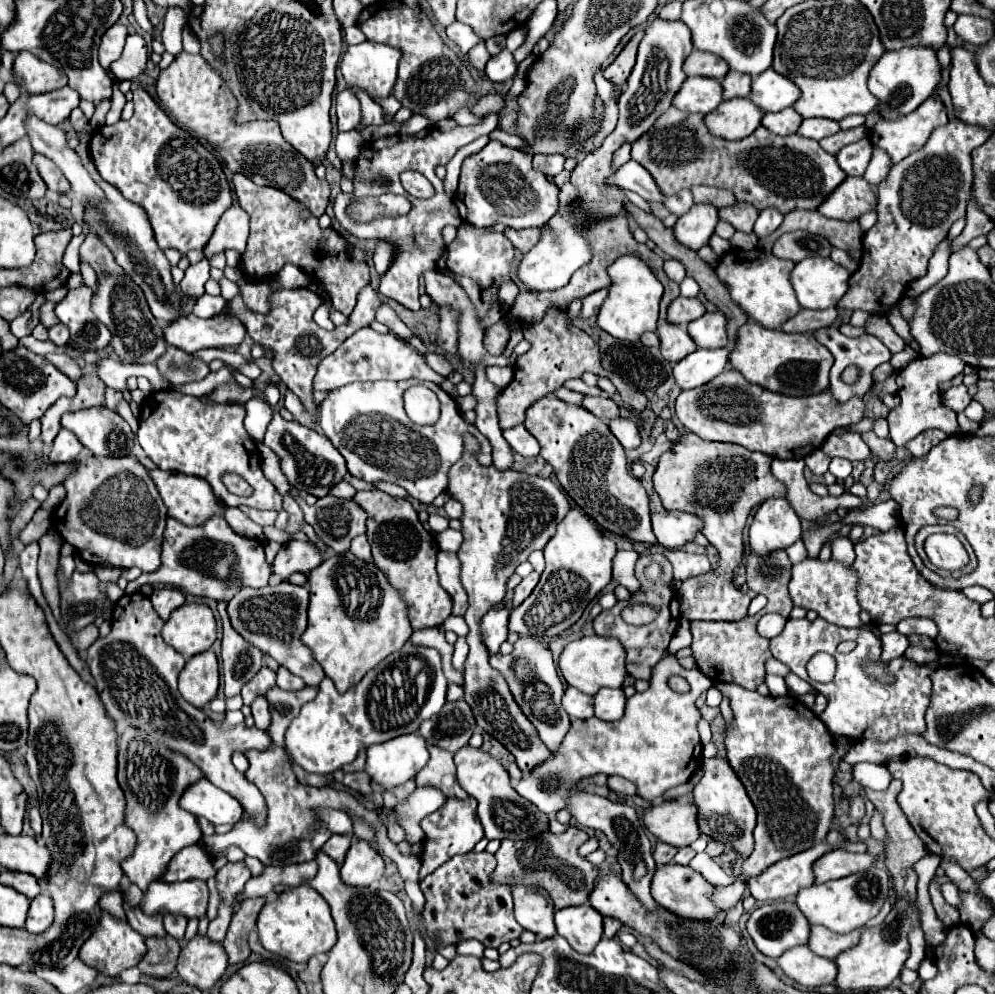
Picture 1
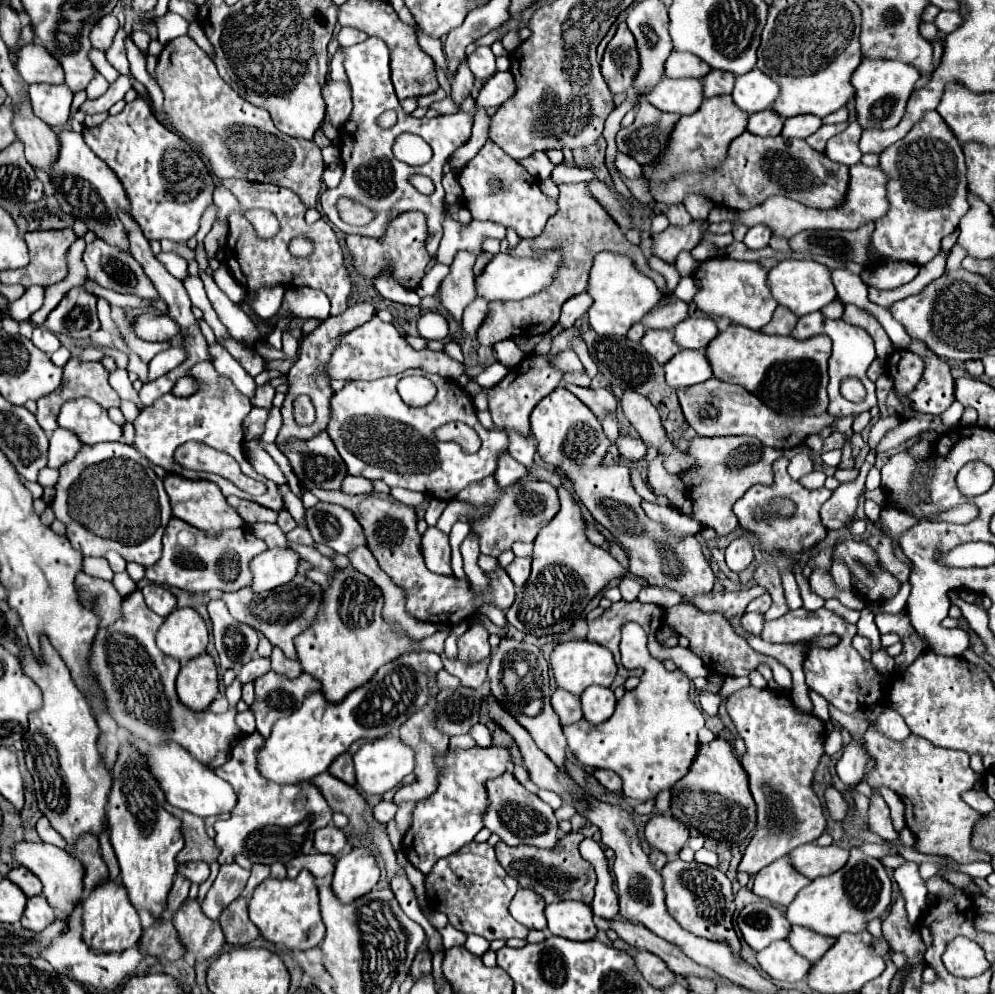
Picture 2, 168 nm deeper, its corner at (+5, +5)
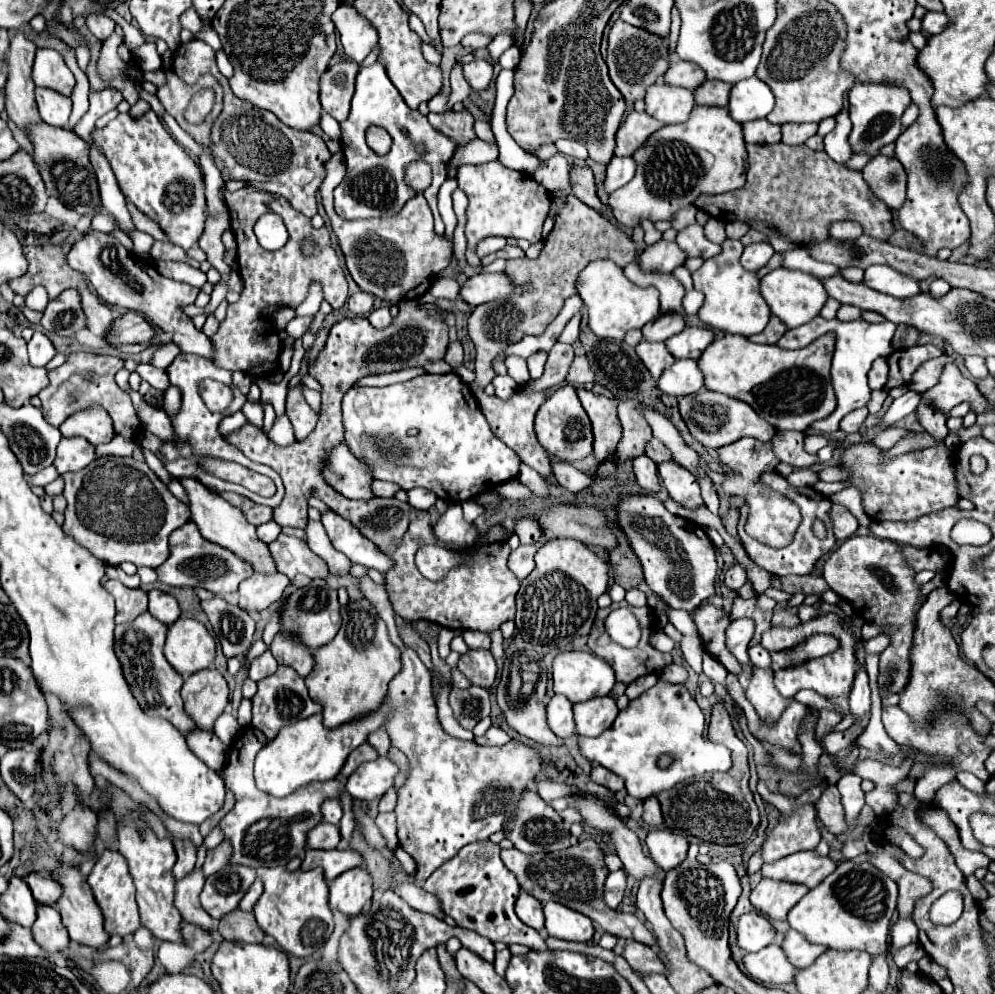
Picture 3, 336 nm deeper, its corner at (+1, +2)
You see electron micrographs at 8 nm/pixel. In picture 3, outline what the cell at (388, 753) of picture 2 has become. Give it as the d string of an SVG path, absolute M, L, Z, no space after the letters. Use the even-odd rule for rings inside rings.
M378 756L376 760L358 766L358 770L348 778L346 790L356 800L376 800L394 786L398 774L400 768L388 756Z

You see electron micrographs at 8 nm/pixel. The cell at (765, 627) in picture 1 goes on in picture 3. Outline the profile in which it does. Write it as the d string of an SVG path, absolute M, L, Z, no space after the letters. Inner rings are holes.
M738 618L738 620L732 620L726 630L726 646L738 658L738 662L742 666L748 666L750 670L754 670L754 666L752 666L746 650L748 650L748 642L754 636L754 628L756 628L756 624L752 618Z

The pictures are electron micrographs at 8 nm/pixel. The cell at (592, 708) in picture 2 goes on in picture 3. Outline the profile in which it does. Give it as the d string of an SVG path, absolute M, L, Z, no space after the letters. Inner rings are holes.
M602 696L574 704L576 732L582 736L600 736L608 730L618 716L618 708L612 696Z

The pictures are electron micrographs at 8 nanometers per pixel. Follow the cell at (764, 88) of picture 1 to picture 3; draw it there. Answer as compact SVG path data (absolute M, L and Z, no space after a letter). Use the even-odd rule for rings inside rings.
M752 76L732 86L728 110L734 120L746 124L750 120L766 118L774 108L774 94L766 82Z

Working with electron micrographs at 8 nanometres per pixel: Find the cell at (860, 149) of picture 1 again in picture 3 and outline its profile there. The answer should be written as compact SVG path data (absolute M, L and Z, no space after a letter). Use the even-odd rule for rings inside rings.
M842 110L836 116L836 128L830 134L824 136L824 150L838 164L846 164L852 158L852 154L854 154L852 146L848 142L850 130L852 130L852 122L848 118L848 112Z

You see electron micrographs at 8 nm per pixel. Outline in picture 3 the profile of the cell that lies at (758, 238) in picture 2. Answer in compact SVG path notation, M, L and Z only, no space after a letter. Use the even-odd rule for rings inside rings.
M754 242L754 244L748 244L742 252L742 266L750 272L756 272L760 270L768 260L770 256L774 254L774 248L768 244L768 242Z

